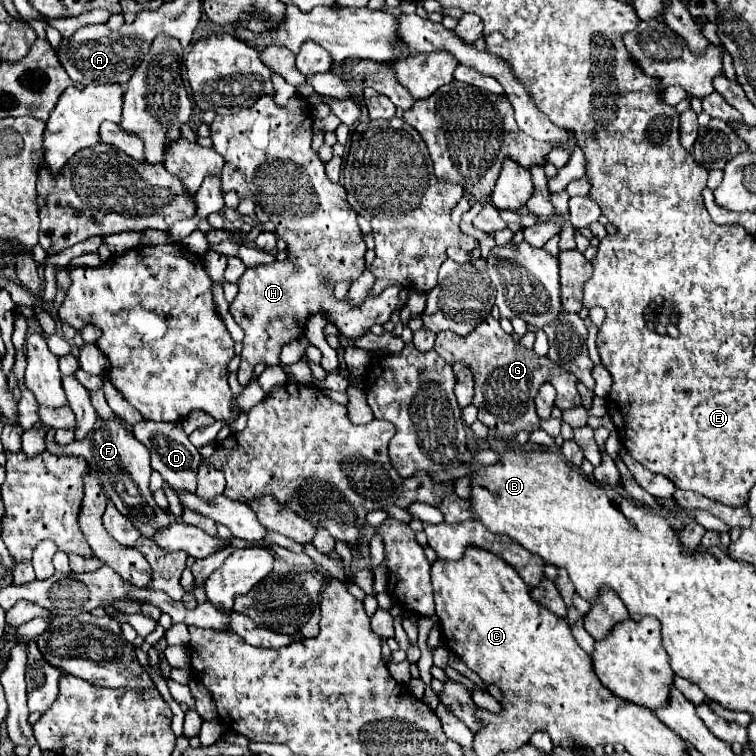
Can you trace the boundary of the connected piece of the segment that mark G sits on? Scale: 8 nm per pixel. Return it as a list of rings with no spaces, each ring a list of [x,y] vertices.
[[[491,315],[483,319],[467,337],[453,331],[437,333],[435,351],[449,363],[463,363],[473,371],[475,377],[475,397],[473,405],[479,409],[479,421],[485,423],[495,435],[509,439],[519,431],[539,429],[539,417],[535,413],[535,395],[543,383],[551,383],[557,389],[557,407],[561,411],[581,407],[581,395],[577,391],[577,379],[561,369],[549,357],[537,357],[535,351],[521,347],[517,341],[505,333],[497,319]]]

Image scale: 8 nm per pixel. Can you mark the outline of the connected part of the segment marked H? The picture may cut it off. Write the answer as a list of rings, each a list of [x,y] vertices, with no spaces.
[[[265,95],[253,107],[241,109],[237,115],[217,115],[215,121],[211,123],[213,147],[225,159],[225,167],[221,171],[223,191],[235,189],[239,199],[253,199],[255,203],[269,205],[269,197],[277,197],[281,189],[289,189],[289,185],[293,185],[293,189],[297,189],[297,185],[309,185],[309,193],[313,193],[313,201],[317,201],[317,205],[313,205],[309,213],[273,213],[279,215],[275,235],[277,239],[289,243],[289,259],[283,263],[257,267],[255,271],[247,269],[247,273],[243,273],[243,277],[239,279],[239,293],[235,297],[235,303],[229,305],[229,313],[245,331],[241,367],[237,371],[241,387],[249,385],[255,365],[259,363],[277,365],[283,345],[299,339],[305,333],[305,325],[313,315],[323,315],[327,323],[335,325],[345,339],[357,339],[363,333],[367,333],[371,325],[387,323],[391,311],[399,303],[397,293],[401,287],[387,287],[379,295],[367,295],[365,301],[359,305],[351,305],[349,297],[343,299],[335,297],[335,285],[345,281],[345,241],[357,241],[357,237],[363,237],[363,233],[357,225],[357,213],[347,203],[345,187],[341,183],[329,181],[329,177],[325,175],[325,165],[319,161],[317,153],[311,151],[311,123],[313,123],[313,109],[307,101],[299,99],[297,95],[291,97],[287,107],[283,109],[275,105],[271,95]]]

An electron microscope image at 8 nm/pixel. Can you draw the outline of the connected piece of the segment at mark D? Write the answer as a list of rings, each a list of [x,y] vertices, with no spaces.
[[[141,421],[141,423],[133,425],[133,433],[141,443],[147,445],[147,449],[151,453],[151,467],[161,473],[161,477],[167,481],[167,485],[171,489],[185,489],[185,491],[197,489],[197,467],[199,467],[201,455],[199,455],[197,447],[189,441],[189,435],[183,431],[181,423]]]

